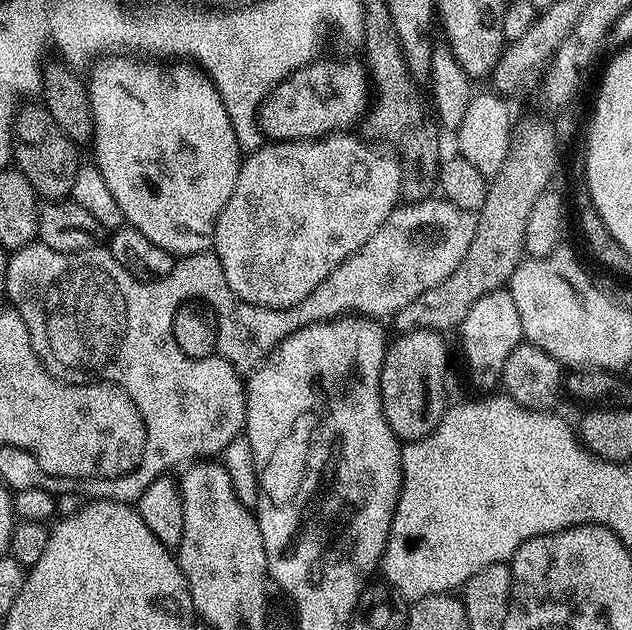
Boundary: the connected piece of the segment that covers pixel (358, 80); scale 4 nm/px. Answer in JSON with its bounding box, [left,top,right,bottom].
[258,59,372,142]

